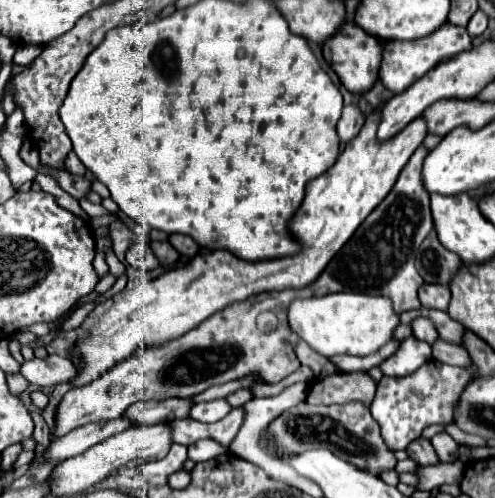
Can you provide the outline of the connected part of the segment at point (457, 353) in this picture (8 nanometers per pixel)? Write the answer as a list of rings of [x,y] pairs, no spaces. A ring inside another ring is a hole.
[[[438,339],[432,345],[432,355],[434,355],[434,359],[438,359],[442,363],[450,363],[450,365],[458,365],[458,367],[472,367],[474,365],[464,347],[450,345],[450,343],[442,341],[442,339]]]

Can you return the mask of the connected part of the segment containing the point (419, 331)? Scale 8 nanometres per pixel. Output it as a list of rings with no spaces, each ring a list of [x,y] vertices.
[[[418,317],[412,321],[412,329],[414,329],[414,337],[418,337],[420,341],[426,343],[434,343],[438,339],[438,331],[434,327],[434,323],[428,317]]]

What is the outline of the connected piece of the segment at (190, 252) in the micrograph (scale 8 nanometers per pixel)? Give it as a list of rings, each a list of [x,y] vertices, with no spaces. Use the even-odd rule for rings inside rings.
[[[176,233],[176,235],[170,235],[168,241],[174,245],[174,249],[178,249],[180,255],[186,255],[186,257],[194,257],[200,251],[200,247],[194,243],[194,239],[186,237],[186,235]]]

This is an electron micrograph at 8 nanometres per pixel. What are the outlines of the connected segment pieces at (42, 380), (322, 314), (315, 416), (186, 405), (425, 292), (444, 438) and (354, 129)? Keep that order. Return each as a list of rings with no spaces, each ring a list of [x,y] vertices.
[[[48,355],[46,359],[30,359],[22,365],[20,373],[38,387],[56,387],[70,383],[76,377],[76,367],[70,359]]]
[[[334,293],[324,297],[294,299],[288,309],[288,321],[294,333],[300,335],[314,351],[326,357],[334,355],[370,355],[386,345],[400,323],[392,301],[382,295],[364,293]]]
[[[300,403],[282,415],[278,415],[270,425],[268,433],[274,443],[274,453],[282,453],[282,457],[300,455],[308,449],[326,447],[336,457],[356,465],[362,471],[368,471],[372,475],[380,475],[384,471],[394,469],[398,459],[394,457],[394,451],[386,447],[380,425],[370,415],[370,409],[362,403],[346,403],[346,405],[310,405]]]
[[[166,399],[166,401],[138,401],[134,403],[130,409],[126,409],[124,417],[128,417],[132,421],[132,425],[156,425],[156,423],[166,423],[166,421],[174,421],[184,419],[190,415],[192,409],[192,399]]]
[[[424,283],[418,289],[418,297],[422,307],[426,309],[440,309],[446,311],[446,305],[450,303],[450,289],[446,285],[434,285],[434,283]]]
[[[438,433],[432,439],[432,443],[436,447],[436,455],[438,455],[438,461],[440,463],[452,463],[452,461],[456,461],[460,457],[460,453],[458,453],[458,447],[460,445],[448,433]]]
[[[346,105],[342,111],[342,117],[338,121],[338,135],[342,143],[348,143],[350,139],[354,139],[360,129],[364,125],[364,115],[358,109],[358,105]]]

